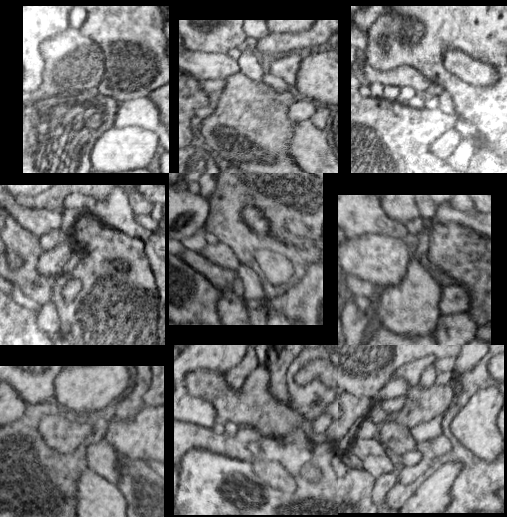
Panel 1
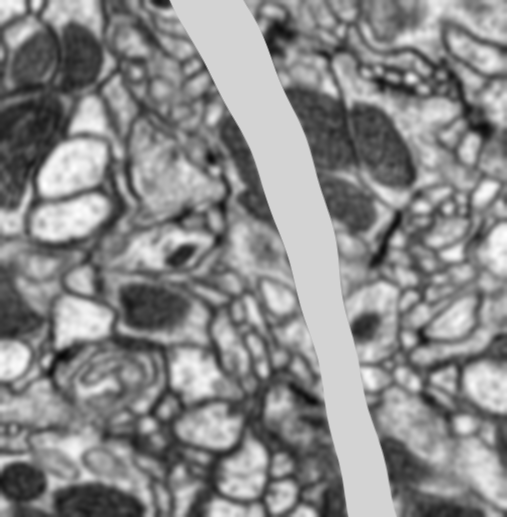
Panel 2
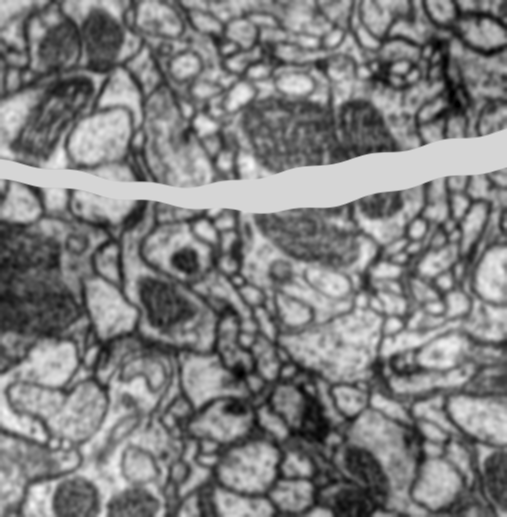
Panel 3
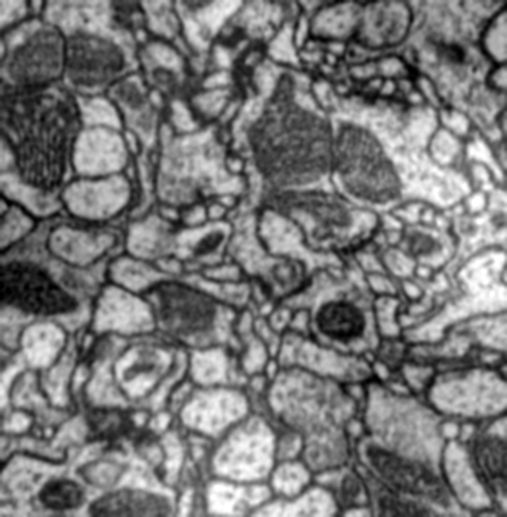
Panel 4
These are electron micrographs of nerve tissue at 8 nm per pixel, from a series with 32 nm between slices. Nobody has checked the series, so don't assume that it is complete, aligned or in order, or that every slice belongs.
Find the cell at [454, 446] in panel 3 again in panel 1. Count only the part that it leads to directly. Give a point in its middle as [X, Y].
[319, 119]

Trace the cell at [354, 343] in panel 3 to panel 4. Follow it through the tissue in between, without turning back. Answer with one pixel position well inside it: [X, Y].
[341, 318]

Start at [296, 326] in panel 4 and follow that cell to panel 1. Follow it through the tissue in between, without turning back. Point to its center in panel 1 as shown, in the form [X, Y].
[463, 202]

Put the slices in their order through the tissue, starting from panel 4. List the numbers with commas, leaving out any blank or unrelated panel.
4, 1, 2, 3

